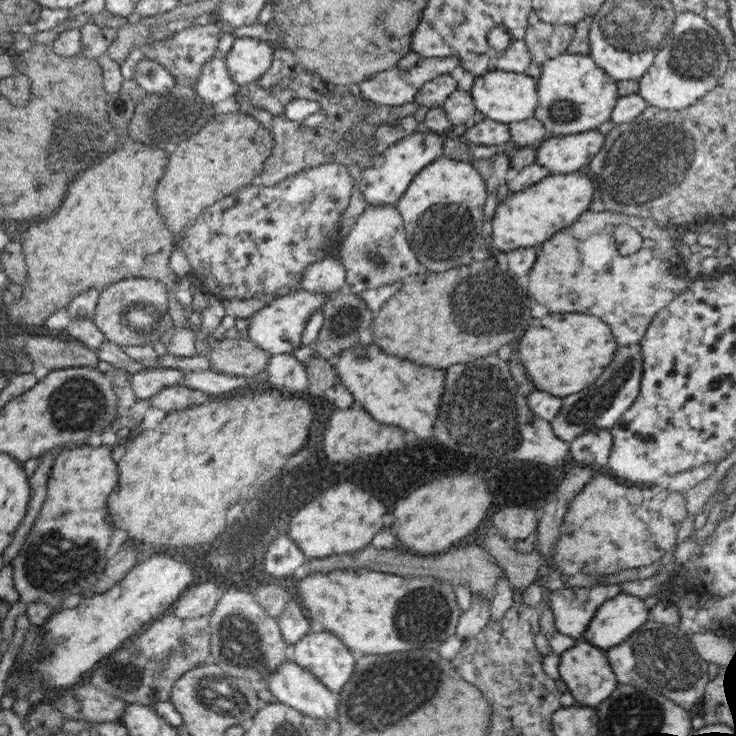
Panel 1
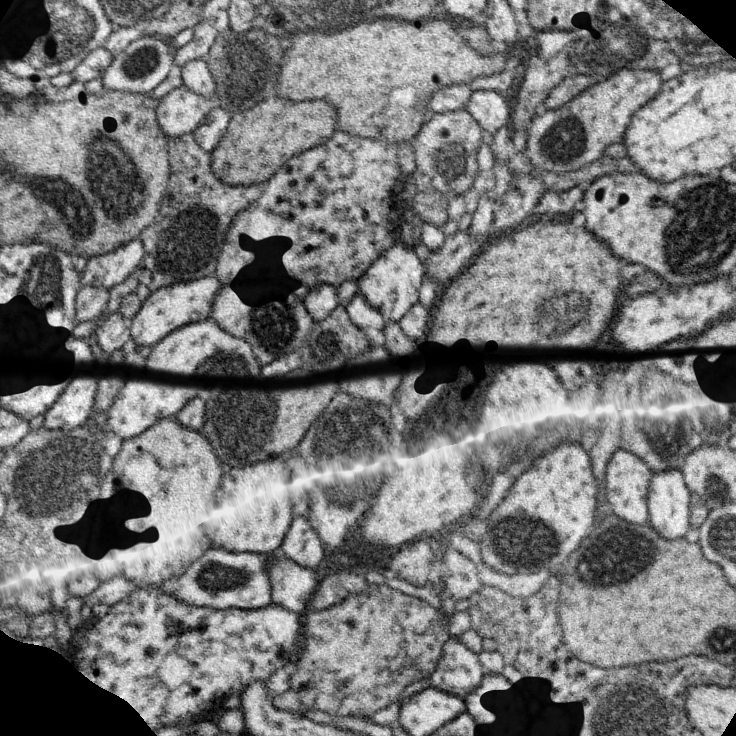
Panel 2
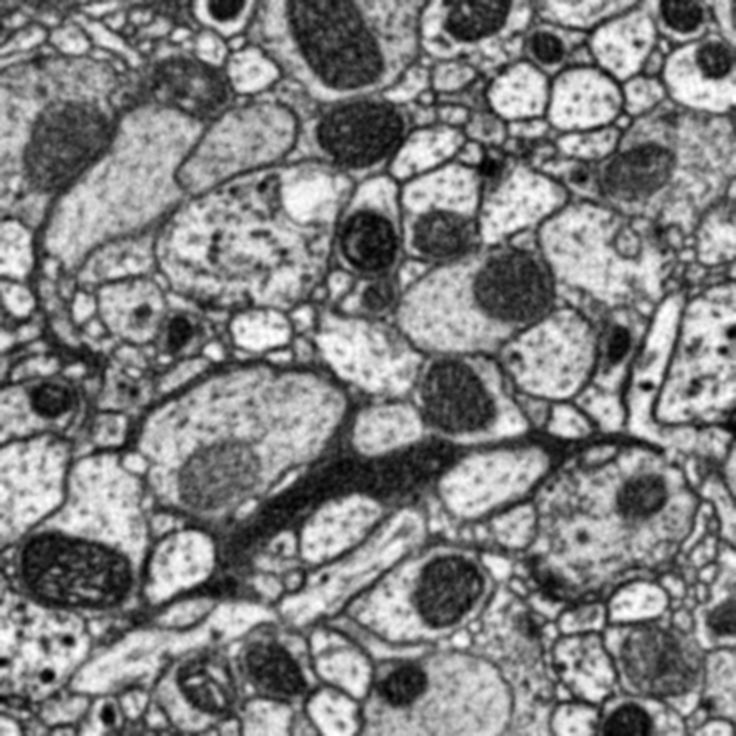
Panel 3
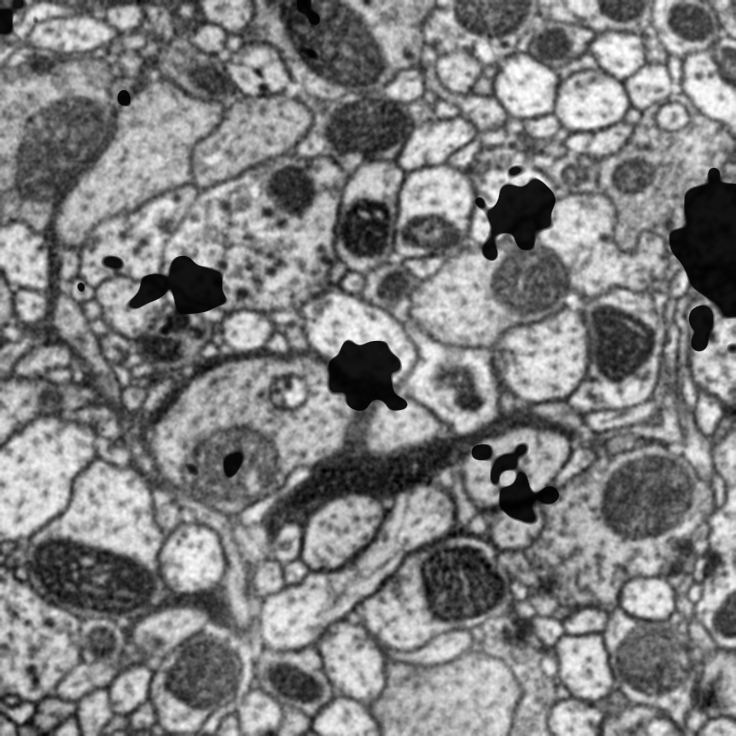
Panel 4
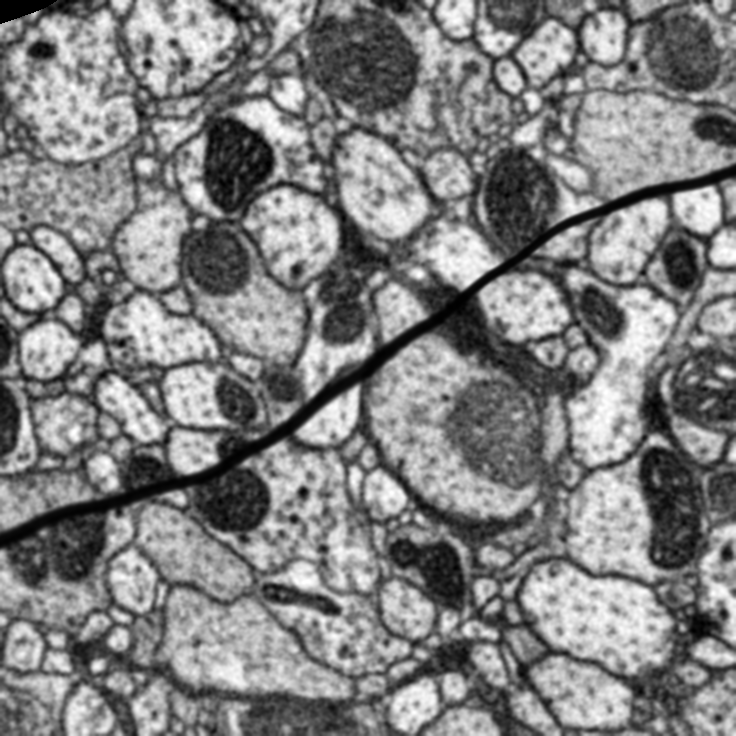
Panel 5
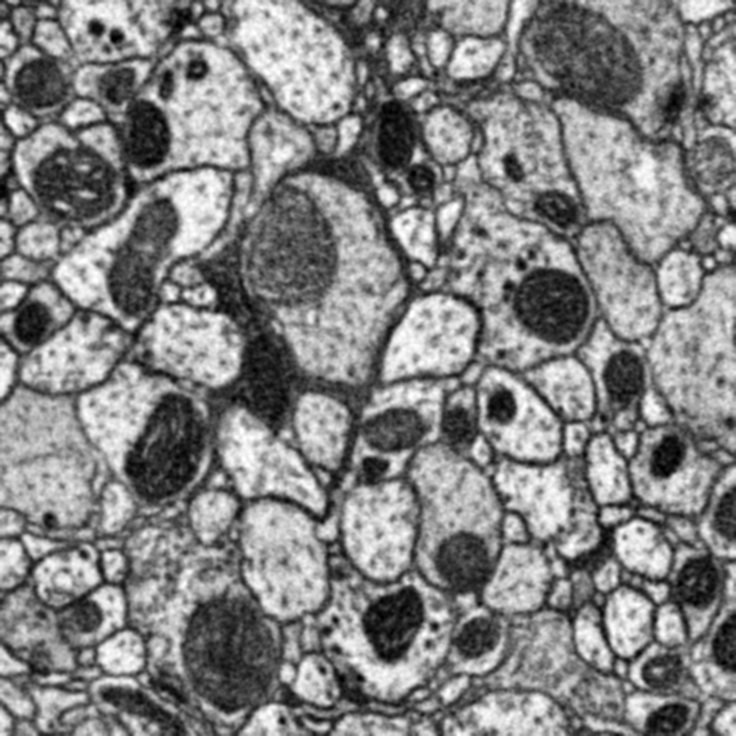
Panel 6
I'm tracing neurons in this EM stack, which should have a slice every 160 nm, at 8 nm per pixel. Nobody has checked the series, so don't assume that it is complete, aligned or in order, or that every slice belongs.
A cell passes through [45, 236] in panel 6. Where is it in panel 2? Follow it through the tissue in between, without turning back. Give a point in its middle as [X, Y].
[716, 476]

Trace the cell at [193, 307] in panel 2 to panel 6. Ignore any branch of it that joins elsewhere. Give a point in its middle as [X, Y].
[605, 470]

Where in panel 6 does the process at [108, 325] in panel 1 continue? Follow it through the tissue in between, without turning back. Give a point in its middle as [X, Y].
[448, 136]

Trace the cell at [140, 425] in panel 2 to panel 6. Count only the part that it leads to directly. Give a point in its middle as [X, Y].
[554, 502]

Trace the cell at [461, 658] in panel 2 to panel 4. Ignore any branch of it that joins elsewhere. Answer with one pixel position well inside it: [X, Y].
[584, 621]

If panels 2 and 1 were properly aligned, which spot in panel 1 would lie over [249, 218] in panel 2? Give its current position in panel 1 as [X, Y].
[303, 179]

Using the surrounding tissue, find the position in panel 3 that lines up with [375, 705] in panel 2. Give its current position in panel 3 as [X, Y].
[648, 562]

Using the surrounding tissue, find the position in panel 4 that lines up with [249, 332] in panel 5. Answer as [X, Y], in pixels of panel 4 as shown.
[469, 275]

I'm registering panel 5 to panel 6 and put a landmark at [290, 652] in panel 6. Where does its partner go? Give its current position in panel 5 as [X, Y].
[308, 85]

